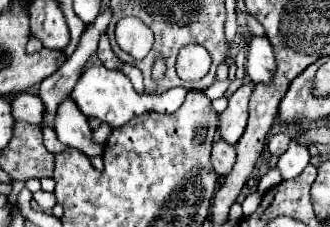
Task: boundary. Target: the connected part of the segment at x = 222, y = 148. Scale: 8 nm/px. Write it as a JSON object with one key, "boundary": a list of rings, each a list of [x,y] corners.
{"boundary":[[[215,141],[211,151],[211,165],[219,177],[225,177],[235,163],[235,147],[225,141]]]}

